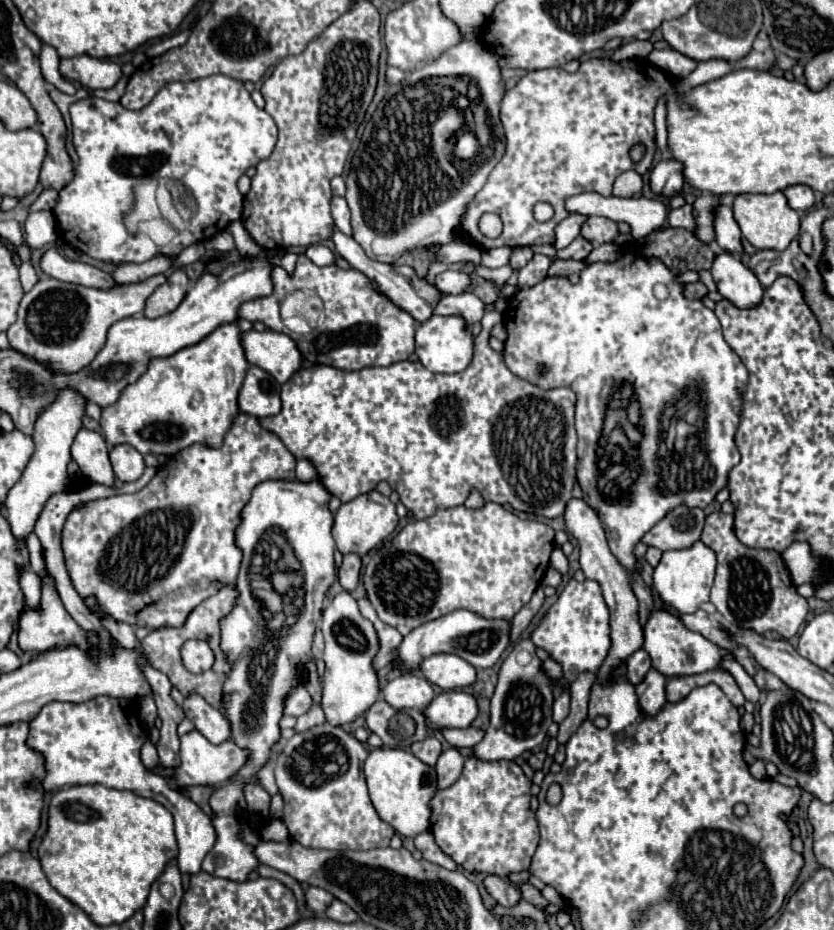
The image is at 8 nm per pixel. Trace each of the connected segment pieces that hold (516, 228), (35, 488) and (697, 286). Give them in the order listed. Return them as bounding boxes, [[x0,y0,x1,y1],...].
[[460,59,674,249],[6,389,86,543],[684,281,708,299]]

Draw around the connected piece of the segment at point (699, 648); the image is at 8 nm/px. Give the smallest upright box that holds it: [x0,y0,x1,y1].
[644,609,756,677]

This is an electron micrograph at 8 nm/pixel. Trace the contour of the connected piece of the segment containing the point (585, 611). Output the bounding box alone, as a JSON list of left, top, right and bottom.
[532,579,610,687]

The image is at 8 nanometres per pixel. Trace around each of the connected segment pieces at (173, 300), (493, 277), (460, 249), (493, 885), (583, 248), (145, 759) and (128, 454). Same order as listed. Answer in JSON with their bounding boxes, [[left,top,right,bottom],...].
[[144,269,188,317],[476,265,514,285],[436,241,480,265],[484,875,520,907],[556,237,592,261],[140,741,158,767],[110,445,146,481]]

